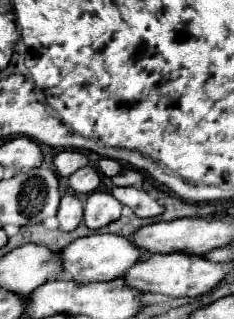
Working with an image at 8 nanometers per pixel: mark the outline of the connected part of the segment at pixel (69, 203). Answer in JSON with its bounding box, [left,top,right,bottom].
[57,195,83,231]

